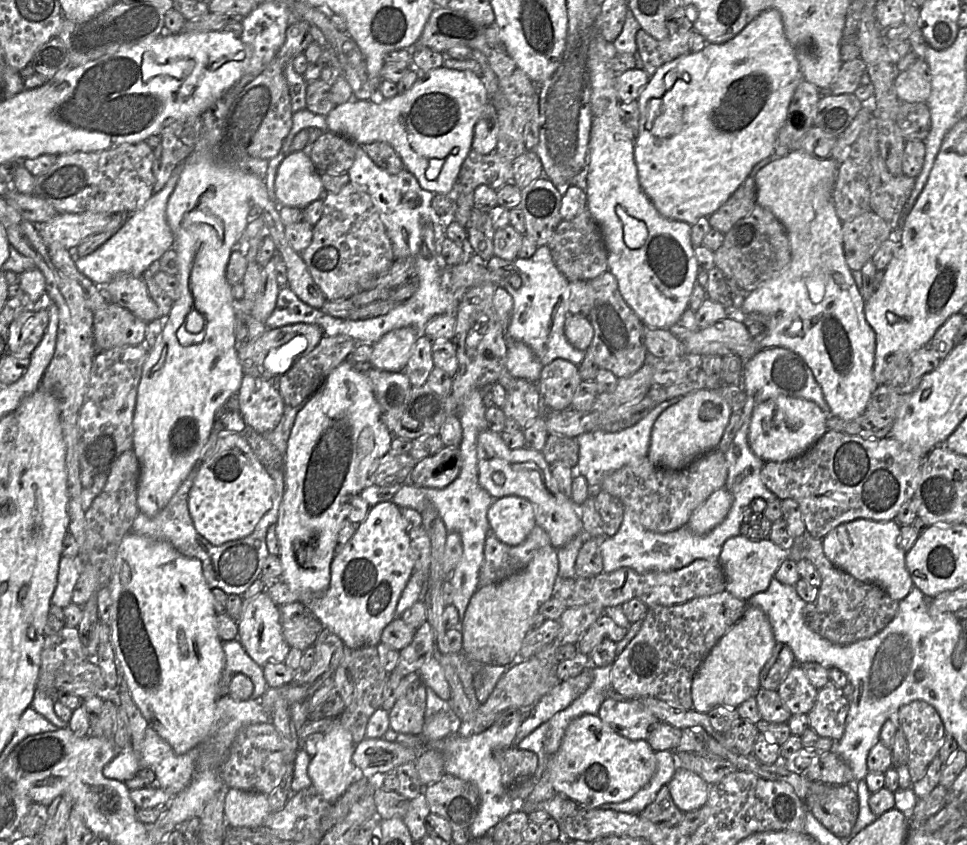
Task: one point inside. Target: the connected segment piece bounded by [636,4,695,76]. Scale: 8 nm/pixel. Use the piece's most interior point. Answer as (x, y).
(654, 53)

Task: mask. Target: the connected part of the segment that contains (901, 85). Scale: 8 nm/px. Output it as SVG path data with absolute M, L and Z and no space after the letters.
M916 58L905 71L897 73L894 84L900 102L926 103L931 93L931 73L927 61Z

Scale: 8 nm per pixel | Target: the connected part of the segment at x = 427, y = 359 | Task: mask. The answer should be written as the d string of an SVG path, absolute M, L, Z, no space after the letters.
M421 335L412 347L412 354L404 369L413 387L419 387L427 382L434 366L431 339Z

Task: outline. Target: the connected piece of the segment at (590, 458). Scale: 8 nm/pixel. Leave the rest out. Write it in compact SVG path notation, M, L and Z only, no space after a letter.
M681 397L659 403L637 424L615 433L600 430L585 432L577 437L579 444L578 471L590 487L600 487L606 475L628 464L639 464L647 458L653 425L657 418L669 407L678 403Z

